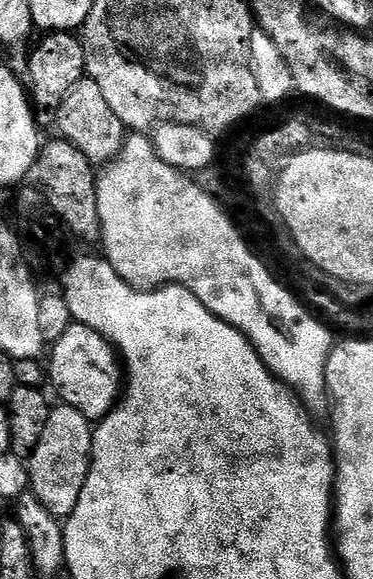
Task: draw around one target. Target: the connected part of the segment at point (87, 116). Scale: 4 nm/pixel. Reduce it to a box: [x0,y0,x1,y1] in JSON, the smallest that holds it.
[53,76,125,168]

